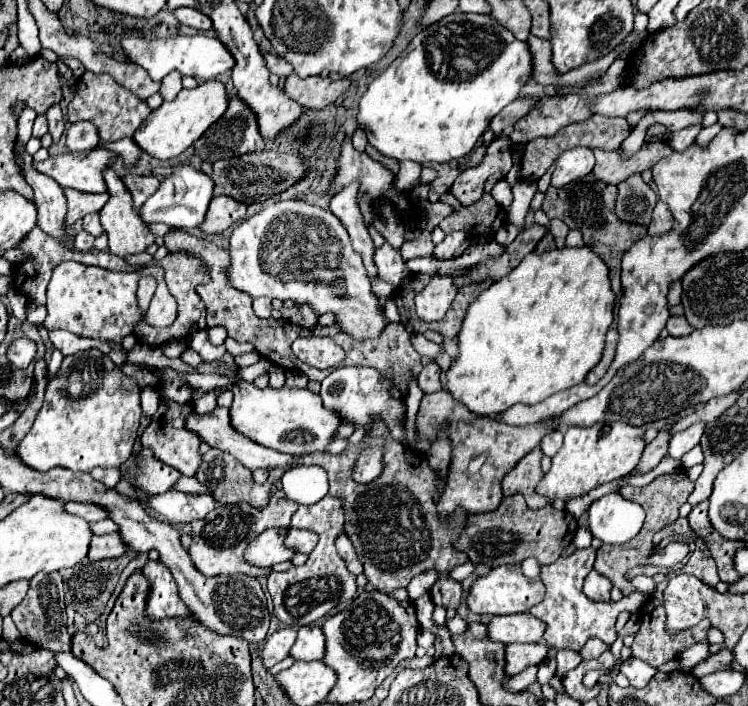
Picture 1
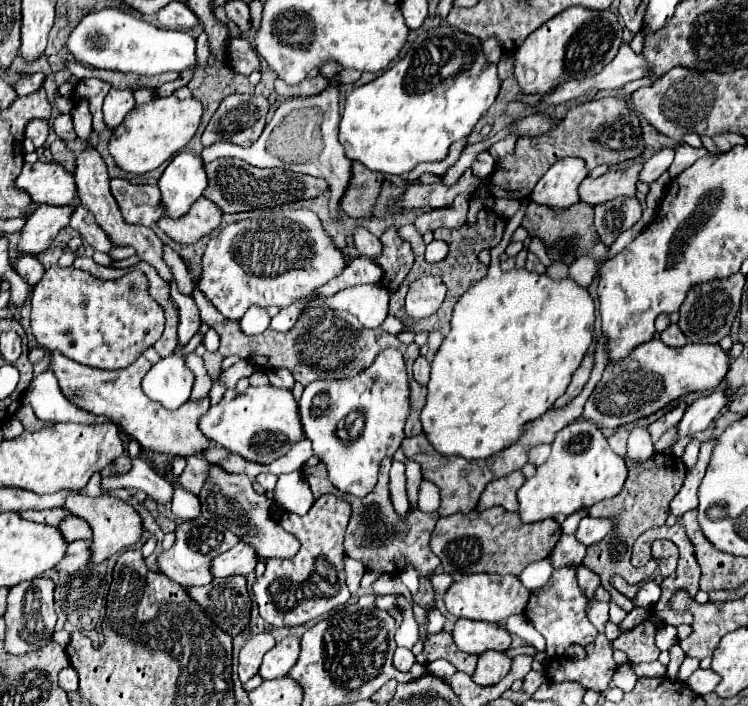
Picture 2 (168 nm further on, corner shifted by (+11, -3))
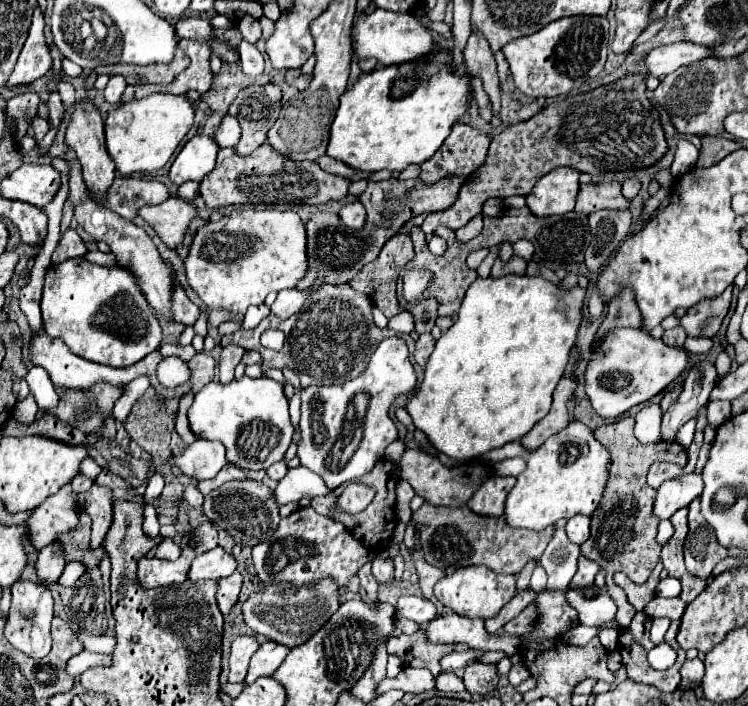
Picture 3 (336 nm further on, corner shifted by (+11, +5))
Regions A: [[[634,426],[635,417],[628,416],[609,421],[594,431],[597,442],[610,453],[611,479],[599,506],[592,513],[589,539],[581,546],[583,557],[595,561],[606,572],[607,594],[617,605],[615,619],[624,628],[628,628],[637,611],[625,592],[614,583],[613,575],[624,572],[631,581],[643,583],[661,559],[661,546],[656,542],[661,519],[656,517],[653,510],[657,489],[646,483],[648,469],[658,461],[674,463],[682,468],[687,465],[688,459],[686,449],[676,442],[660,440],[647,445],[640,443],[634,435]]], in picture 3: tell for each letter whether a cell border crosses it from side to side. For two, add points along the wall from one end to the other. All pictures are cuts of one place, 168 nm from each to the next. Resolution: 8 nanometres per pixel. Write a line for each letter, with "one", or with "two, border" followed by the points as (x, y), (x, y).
A: one

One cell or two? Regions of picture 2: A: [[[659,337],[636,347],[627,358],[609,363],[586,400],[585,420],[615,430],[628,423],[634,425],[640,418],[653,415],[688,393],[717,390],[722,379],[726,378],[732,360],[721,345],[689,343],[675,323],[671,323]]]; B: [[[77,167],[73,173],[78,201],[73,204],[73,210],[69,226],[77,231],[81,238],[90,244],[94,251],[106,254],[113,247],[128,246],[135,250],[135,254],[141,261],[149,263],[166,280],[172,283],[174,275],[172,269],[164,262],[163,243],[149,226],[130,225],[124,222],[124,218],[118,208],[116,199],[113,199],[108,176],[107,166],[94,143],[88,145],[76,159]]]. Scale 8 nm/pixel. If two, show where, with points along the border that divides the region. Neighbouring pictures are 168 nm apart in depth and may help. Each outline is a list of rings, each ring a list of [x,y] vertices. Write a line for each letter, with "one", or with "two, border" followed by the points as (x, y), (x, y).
A: two, border (659, 339), (673, 347), (682, 346), (687, 342)
B: two, border (78, 201), (107, 234), (107, 237), (114, 246)

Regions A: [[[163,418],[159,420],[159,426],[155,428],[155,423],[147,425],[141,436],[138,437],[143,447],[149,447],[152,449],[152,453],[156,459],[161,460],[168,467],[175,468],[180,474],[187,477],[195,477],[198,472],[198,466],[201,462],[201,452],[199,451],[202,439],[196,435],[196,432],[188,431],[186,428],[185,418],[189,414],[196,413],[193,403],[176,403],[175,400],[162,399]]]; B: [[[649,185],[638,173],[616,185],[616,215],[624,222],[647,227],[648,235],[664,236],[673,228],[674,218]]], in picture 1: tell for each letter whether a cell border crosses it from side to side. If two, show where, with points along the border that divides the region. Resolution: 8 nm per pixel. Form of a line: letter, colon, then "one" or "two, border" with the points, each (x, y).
A: one
B: two, border (658, 199), (652, 210), (648, 226)

